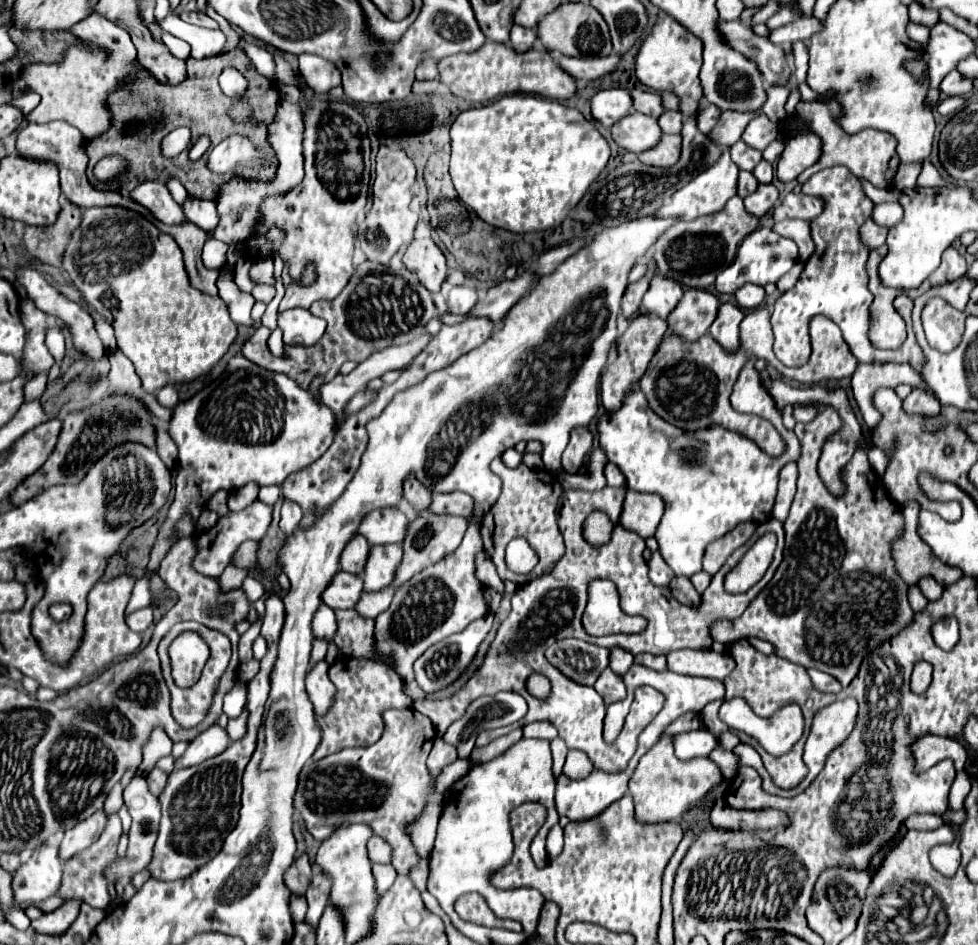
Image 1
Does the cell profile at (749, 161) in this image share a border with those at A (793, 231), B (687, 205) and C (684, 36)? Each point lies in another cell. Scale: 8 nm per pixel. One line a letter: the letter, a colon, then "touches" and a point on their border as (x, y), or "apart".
A: apart
B: touches (732, 159)
C: apart

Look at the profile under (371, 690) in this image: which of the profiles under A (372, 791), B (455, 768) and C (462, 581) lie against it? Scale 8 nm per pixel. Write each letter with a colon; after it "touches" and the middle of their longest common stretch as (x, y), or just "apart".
A: touches (369, 744)
B: apart
C: touches (399, 675)

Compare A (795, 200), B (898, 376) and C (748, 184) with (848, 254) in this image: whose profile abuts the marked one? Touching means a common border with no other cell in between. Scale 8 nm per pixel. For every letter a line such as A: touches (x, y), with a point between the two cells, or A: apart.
A: touches (820, 198)
B: touches (896, 363)
C: apart

